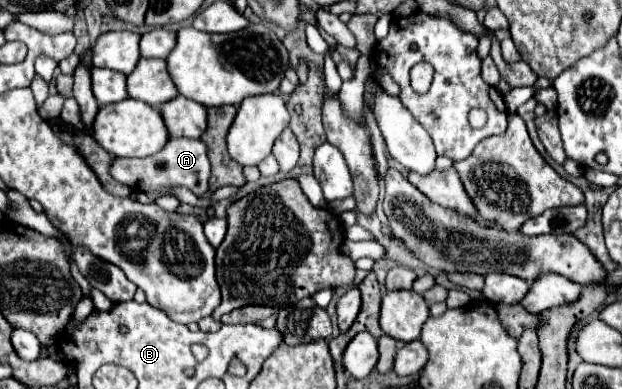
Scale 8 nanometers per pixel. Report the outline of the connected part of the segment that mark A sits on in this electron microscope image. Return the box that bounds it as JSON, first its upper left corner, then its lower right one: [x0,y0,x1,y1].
[111,139,211,197]

